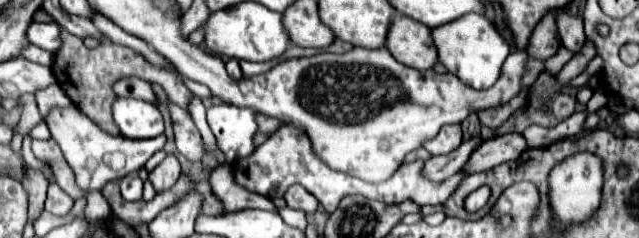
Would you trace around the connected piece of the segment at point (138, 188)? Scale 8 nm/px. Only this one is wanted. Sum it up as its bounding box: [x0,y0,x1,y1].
[119,174,143,200]

